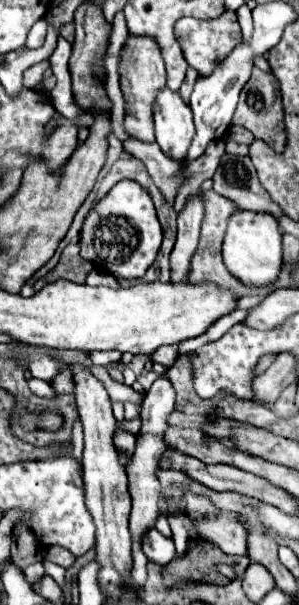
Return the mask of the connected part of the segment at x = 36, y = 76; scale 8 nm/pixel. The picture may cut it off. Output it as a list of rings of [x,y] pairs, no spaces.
[[[43,60],[43,62],[35,64],[35,66],[31,66],[29,70],[25,70],[25,74],[23,74],[23,86],[25,88],[33,88],[35,84],[39,84],[43,80],[43,72],[47,68],[49,68],[49,62]]]

